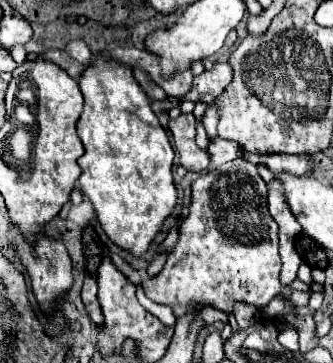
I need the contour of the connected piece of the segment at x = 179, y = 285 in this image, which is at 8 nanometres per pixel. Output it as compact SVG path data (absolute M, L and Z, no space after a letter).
M236 158L210 172L202 172L202 176L192 182L190 214L180 226L180 240L170 252L162 272L152 280L142 282L144 294L158 304L170 306L176 316L186 314L198 304L210 304L226 314L234 310L236 302L262 308L274 296L278 296L282 292L282 284L278 280L282 268L278 254L278 226L268 214L266 190L266 182L260 178L256 166L244 162L242 158Z

